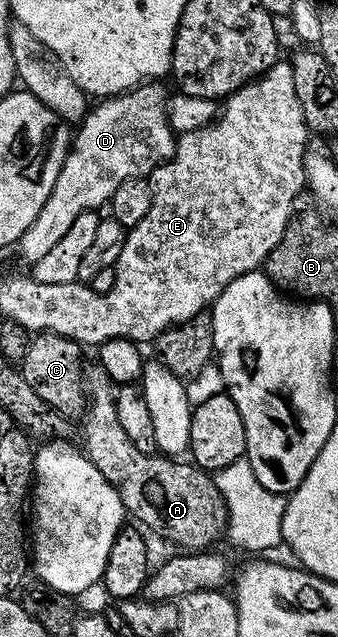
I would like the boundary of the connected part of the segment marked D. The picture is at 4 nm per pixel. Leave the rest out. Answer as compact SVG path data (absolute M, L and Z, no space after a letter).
M150 81L142 83L140 87L132 91L125 91L122 95L110 95L102 98L101 103L92 108L81 120L72 136L69 152L63 161L63 169L59 169L59 177L55 177L55 189L51 189L51 197L43 201L43 209L39 209L39 217L31 221L27 233L17 240L16 250L21 250L21 255L29 265L39 261L43 253L51 250L51 245L66 235L67 229L79 213L84 211L97 211L104 208L109 198L128 179L143 179L153 174L153 170L160 163L166 163L177 148L177 139L173 127L169 124L169 100L170 96L165 95L164 82Z

